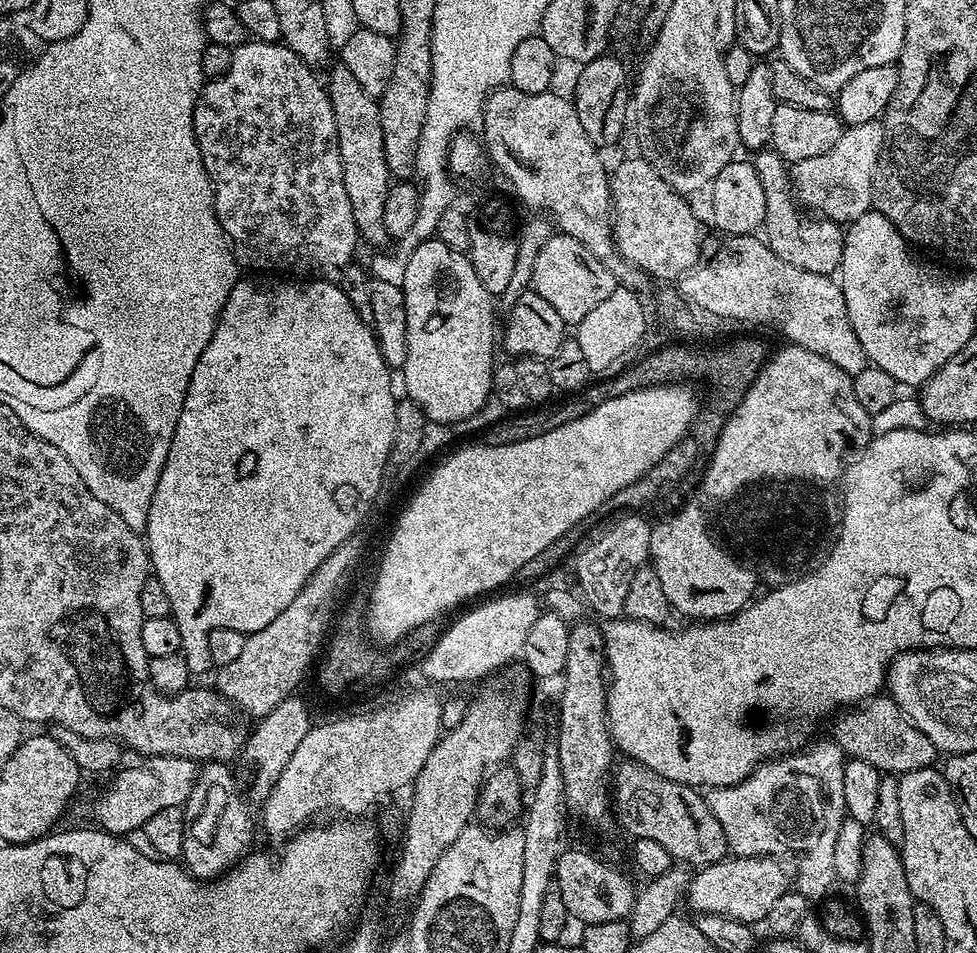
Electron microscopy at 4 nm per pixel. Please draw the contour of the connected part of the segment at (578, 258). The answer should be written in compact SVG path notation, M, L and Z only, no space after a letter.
M552 234L534 261L530 288L550 302L550 307L557 312L558 318L564 320L565 325L575 326L586 318L586 314L590 314L590 310L594 310L594 306L599 306L608 295L614 294L617 286L614 273L598 262L598 258L594 258L582 242L563 234Z

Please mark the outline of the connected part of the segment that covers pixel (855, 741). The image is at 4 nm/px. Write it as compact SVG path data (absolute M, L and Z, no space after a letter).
M877 694L851 710L841 711L833 720L836 721L832 724L830 736L844 751L845 757L870 762L870 766L882 774L903 774L919 768L931 768L937 763L934 742L930 742L918 726L905 718L892 696Z

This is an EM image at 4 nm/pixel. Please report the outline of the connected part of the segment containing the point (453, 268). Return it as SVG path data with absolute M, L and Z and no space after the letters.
M435 238L423 241L406 263L403 285L406 298L406 362L402 369L407 399L413 400L429 421L453 426L468 420L492 396L492 347L498 344L498 316L492 313L494 298L478 282L467 255L450 250Z

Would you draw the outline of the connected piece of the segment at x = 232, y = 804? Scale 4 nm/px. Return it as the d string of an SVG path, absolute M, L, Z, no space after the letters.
M208 762L203 765L197 771L196 782L194 784L194 790L190 790L190 798L184 803L184 851L182 853L182 863L197 880L201 882L207 882L215 880L217 876L224 875L225 872L230 868L235 868L245 856L249 855L250 849L253 847L252 844L252 816L248 813L248 807L250 807L249 801L246 799L245 793L242 788L236 785L236 776L231 772L229 765L224 762Z

